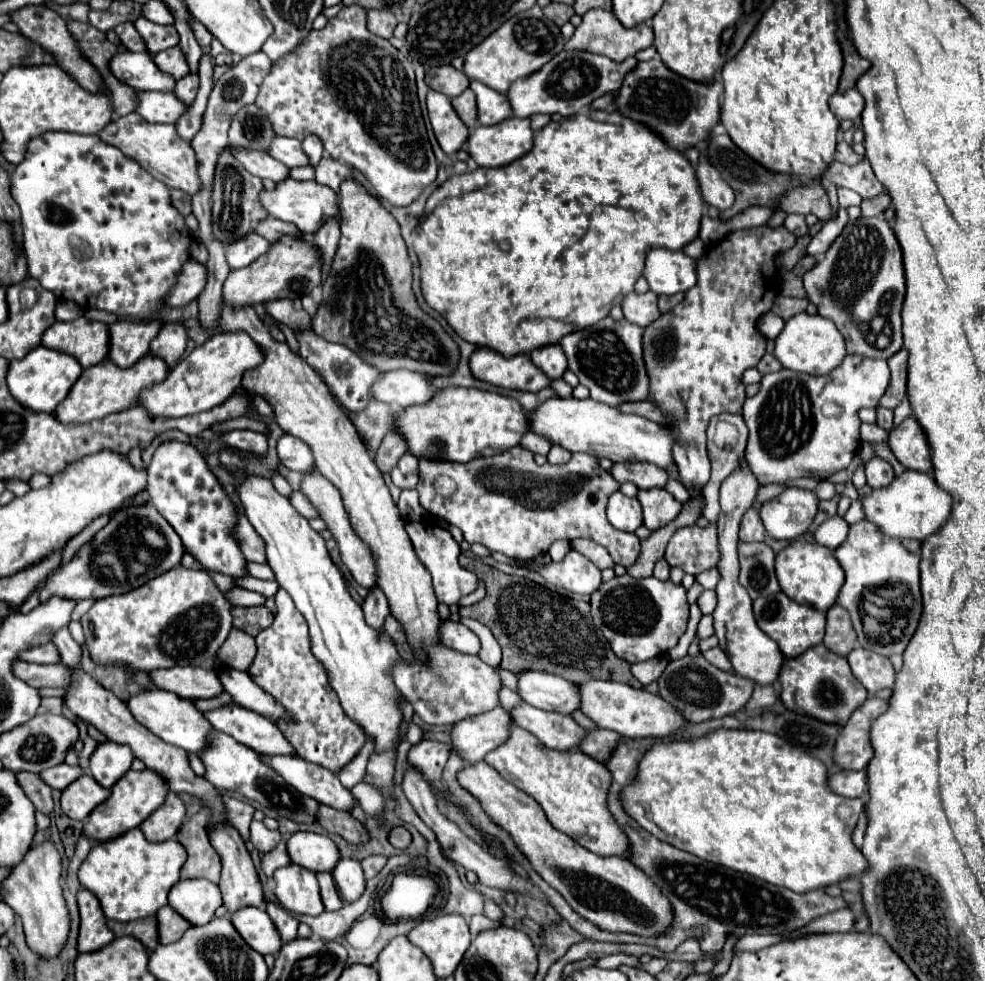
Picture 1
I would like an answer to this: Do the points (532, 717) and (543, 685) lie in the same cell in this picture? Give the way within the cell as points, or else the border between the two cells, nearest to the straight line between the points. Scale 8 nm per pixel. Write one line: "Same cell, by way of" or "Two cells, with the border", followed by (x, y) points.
Two cells, with the border (524, 702), (528, 703), (529, 705), (532, 705), (533, 707), (544, 709), (545, 711), (556, 711), (557, 713), (571, 716)

